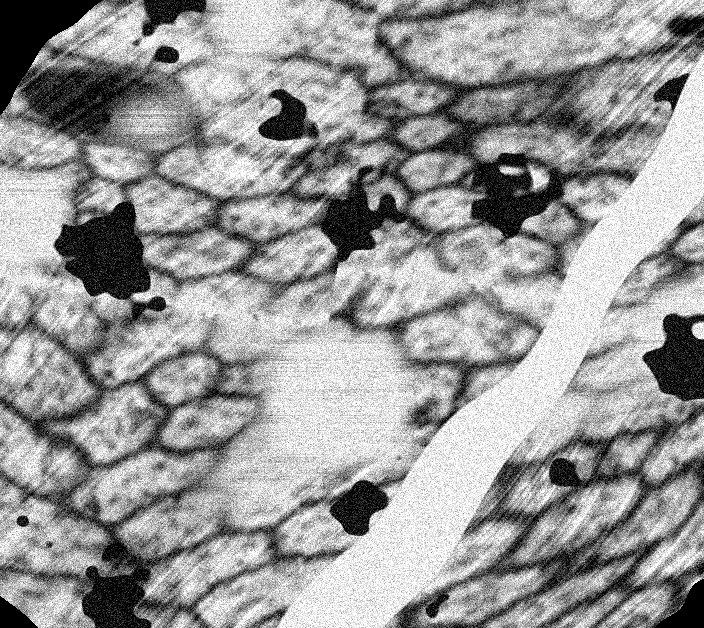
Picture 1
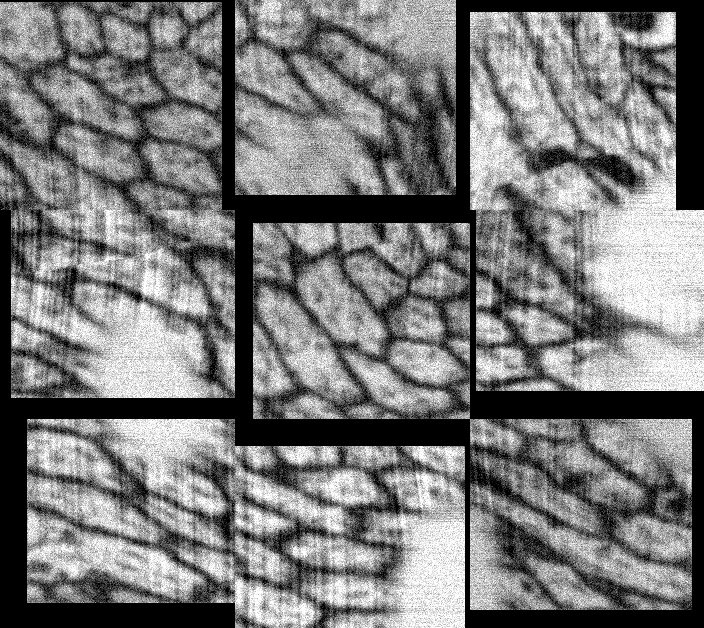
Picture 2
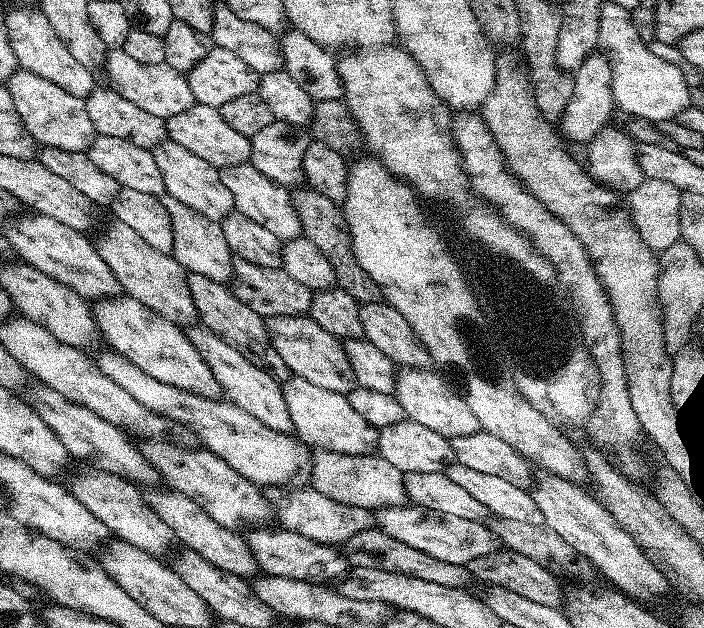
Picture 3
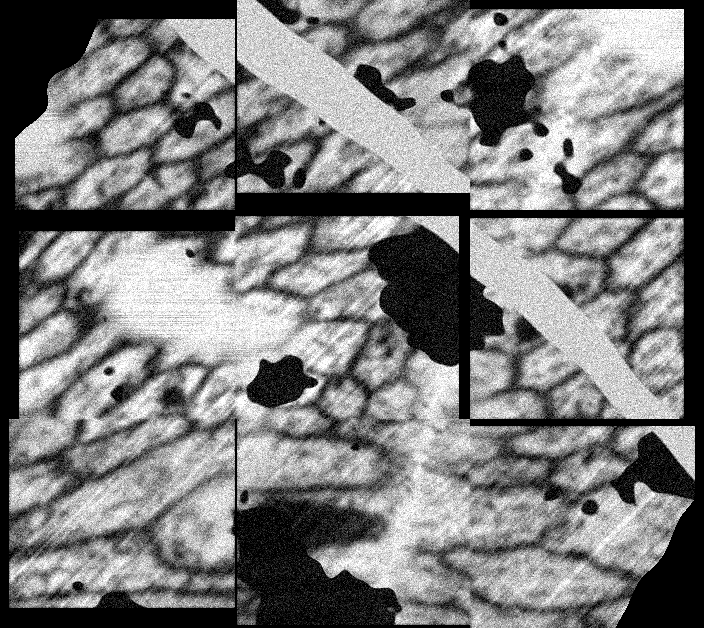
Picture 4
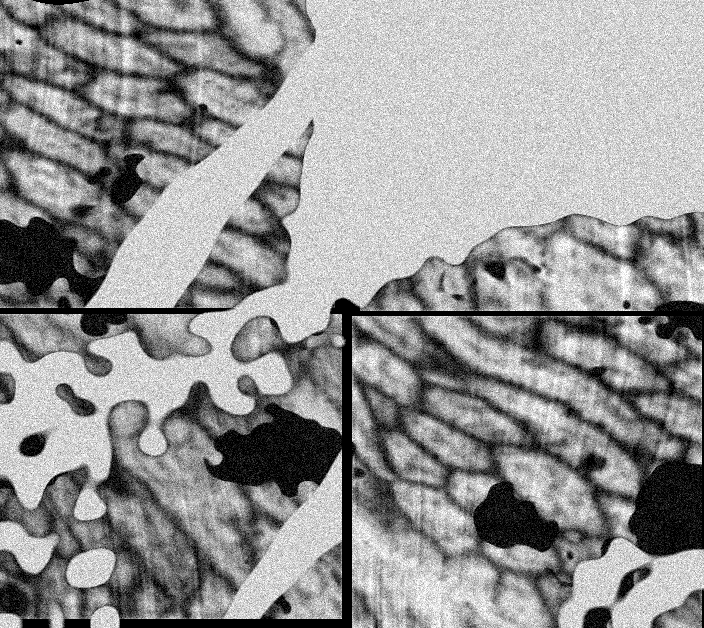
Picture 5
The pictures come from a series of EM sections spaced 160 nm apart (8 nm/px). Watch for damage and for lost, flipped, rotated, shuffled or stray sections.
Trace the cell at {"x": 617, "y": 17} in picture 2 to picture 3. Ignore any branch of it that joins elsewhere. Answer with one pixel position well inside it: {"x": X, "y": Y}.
{"x": 647, "y": 86}

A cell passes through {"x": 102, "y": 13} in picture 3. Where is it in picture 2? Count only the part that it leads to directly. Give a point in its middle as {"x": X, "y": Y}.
{"x": 82, "y": 32}

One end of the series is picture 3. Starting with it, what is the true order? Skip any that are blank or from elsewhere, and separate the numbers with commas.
3, 4, 2, 5, 1

